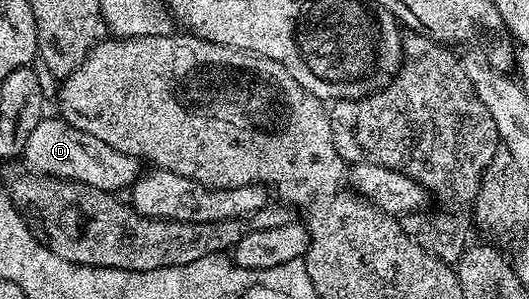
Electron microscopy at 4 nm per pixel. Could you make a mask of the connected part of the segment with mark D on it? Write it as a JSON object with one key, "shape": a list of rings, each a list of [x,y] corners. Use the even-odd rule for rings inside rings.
{"shape":[[[45,115],[40,120],[30,139],[26,139],[22,157],[28,160],[27,168],[33,173],[59,177],[65,181],[81,181],[84,185],[109,191],[127,190],[136,184],[137,177],[142,173],[140,158],[118,151],[102,143],[102,139],[86,135],[86,131],[70,127],[70,123],[66,123],[59,115]]]}

